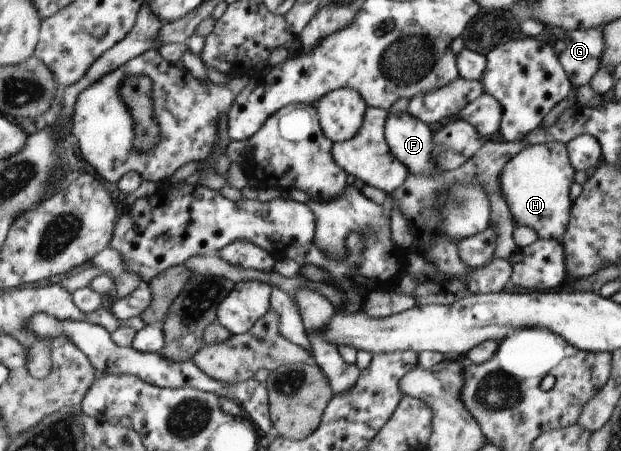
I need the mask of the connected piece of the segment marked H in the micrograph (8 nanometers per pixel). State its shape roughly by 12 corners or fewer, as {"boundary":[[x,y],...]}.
{"boundary":[[525,146],[500,190],[513,222],[560,241],[571,219],[567,148]]}

